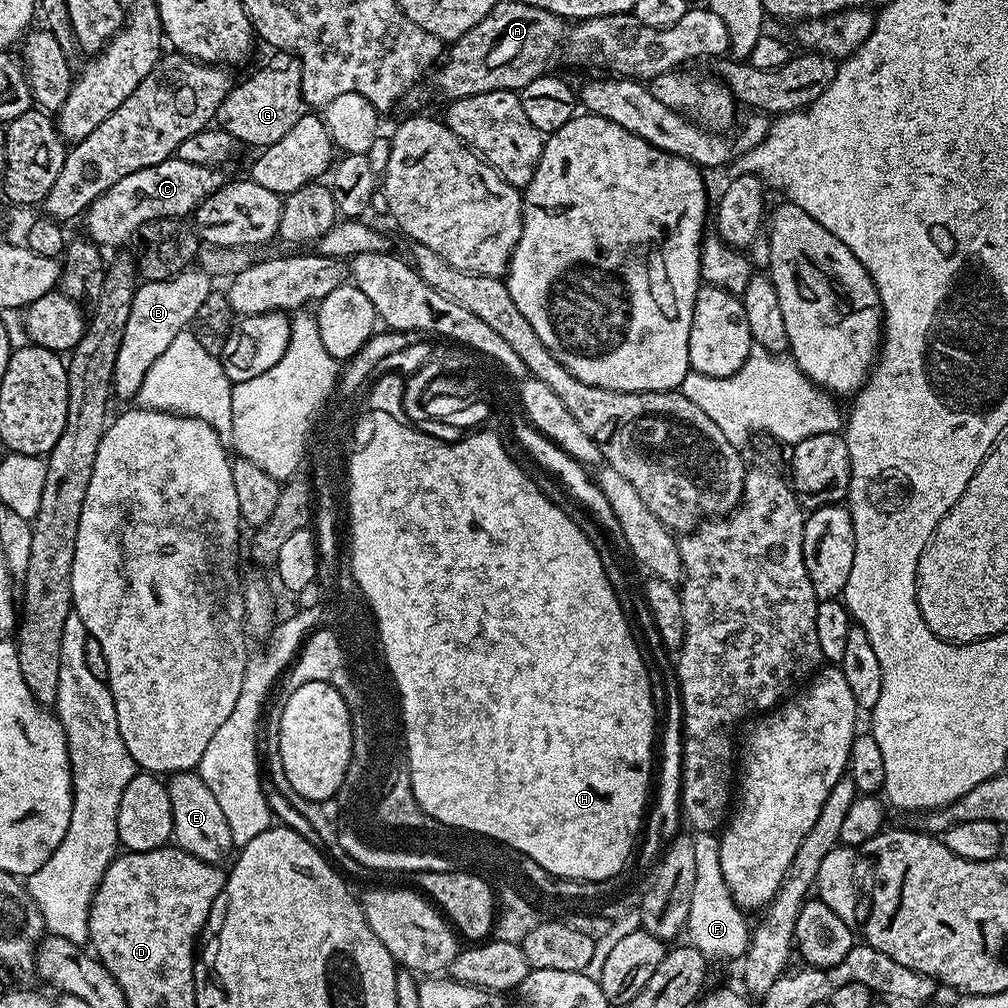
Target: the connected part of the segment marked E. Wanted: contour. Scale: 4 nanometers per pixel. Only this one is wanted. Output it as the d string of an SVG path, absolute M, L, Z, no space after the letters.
M195 771L177 772L166 785L170 806L173 807L172 835L175 847L214 865L219 865L220 860L227 861L234 848L230 822L226 822L226 814L222 814L222 806L218 806L218 798L210 794L210 786L206 786L206 782L202 782L202 778Z

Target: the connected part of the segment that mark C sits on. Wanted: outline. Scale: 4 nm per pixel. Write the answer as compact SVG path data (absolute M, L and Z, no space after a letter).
M171 158L127 174L89 206L87 239L107 250L115 244L126 243L131 236L133 239L141 226L151 220L191 217L206 197L225 184L226 176L220 172L223 171L206 164Z

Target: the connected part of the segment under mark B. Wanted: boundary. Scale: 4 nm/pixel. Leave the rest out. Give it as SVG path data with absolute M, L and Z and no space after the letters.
M203 270L192 271L182 271L168 280L145 280L137 287L134 306L130 306L130 319L126 321L126 334L122 334L122 346L118 346L118 358L114 362L112 392L115 395L135 397L139 393L142 378L146 378L146 370L150 370L150 366L158 362L158 358L162 358L166 346L174 342L177 334L191 325L194 314L198 314L202 302L206 302L206 298L214 290L213 277Z

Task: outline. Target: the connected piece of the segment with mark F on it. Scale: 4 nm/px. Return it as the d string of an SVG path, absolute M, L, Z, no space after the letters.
M700 834L694 839L694 894L690 898L690 914L686 929L687 943L709 958L736 960L748 951L750 923L745 909L739 908L722 878L720 841L715 835Z

